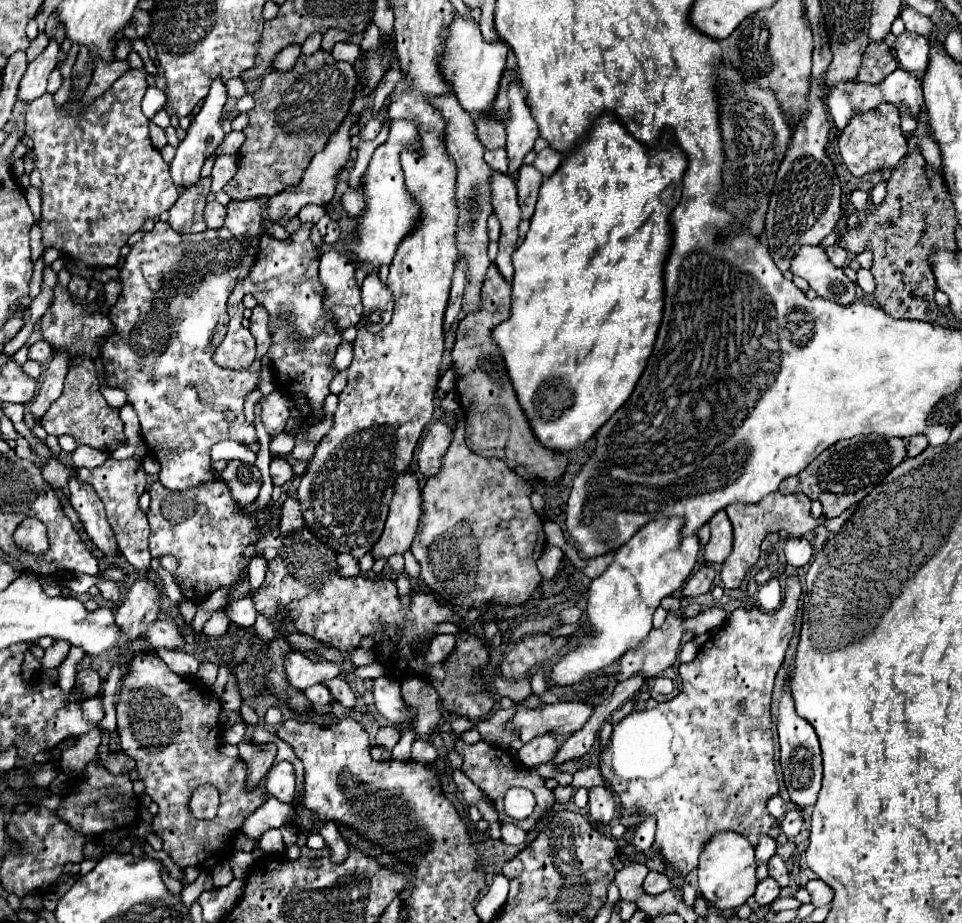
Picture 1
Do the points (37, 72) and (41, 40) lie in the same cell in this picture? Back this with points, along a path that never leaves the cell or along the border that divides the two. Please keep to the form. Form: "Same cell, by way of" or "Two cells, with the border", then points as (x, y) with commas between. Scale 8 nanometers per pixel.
Two cells, with the border (29, 62), (32, 62), (34, 59), (36, 59), (37, 56), (40, 56), (46, 50), (46, 47), (49, 45), (49, 41)

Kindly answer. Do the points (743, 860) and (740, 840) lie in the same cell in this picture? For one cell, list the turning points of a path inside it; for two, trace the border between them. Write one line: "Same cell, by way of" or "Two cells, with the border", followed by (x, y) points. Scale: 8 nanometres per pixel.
Same cell, by way of (740, 860)

